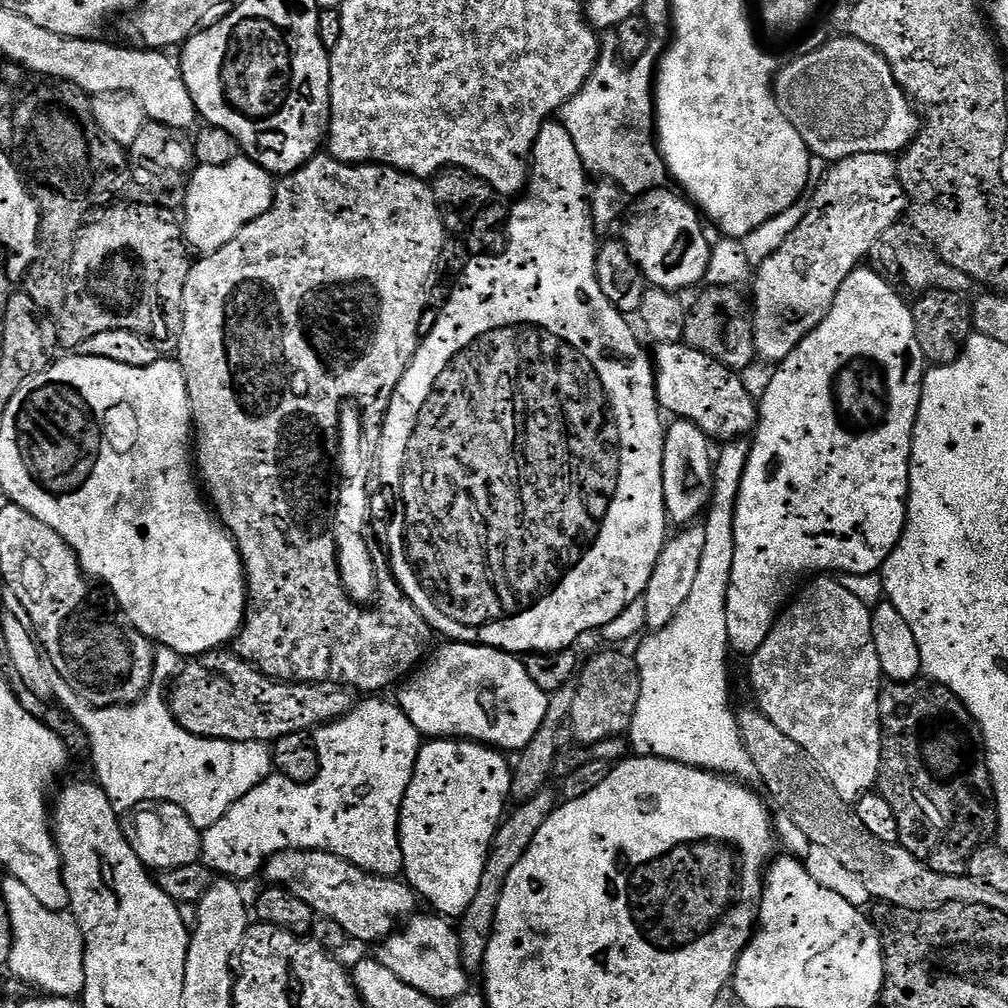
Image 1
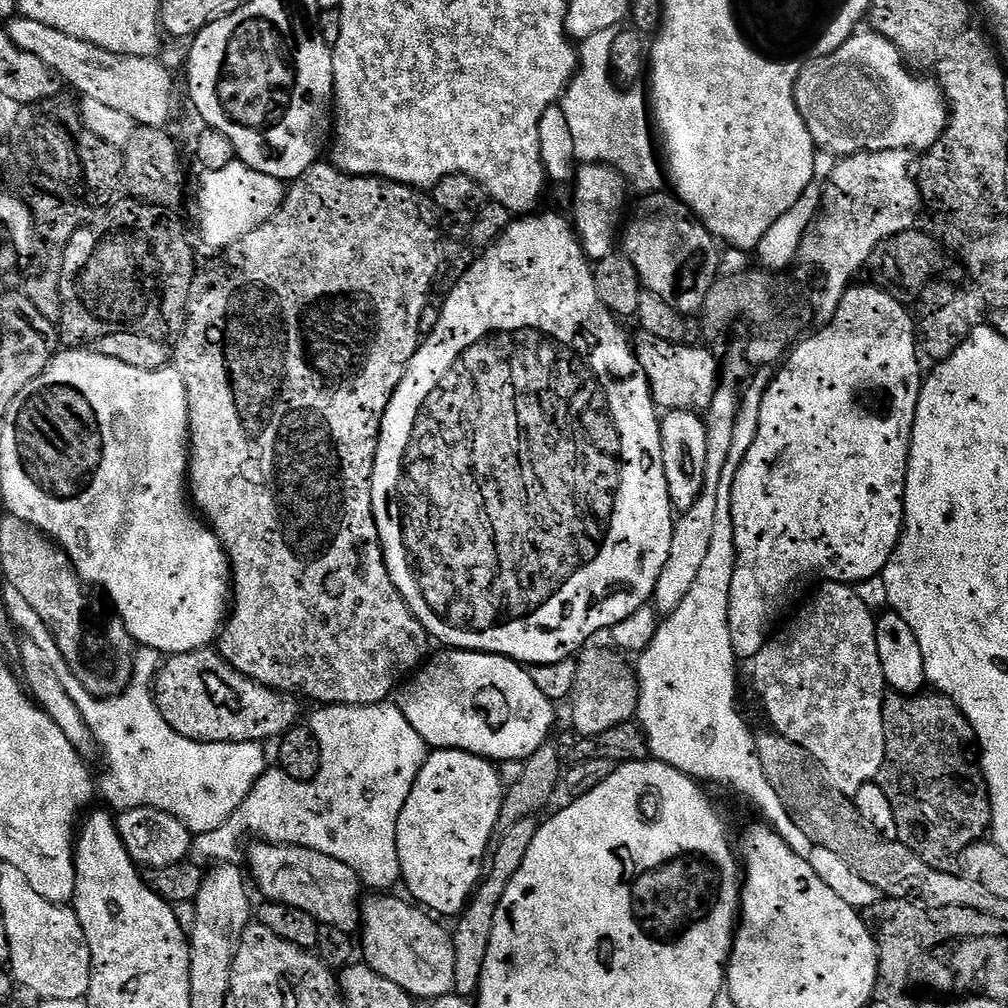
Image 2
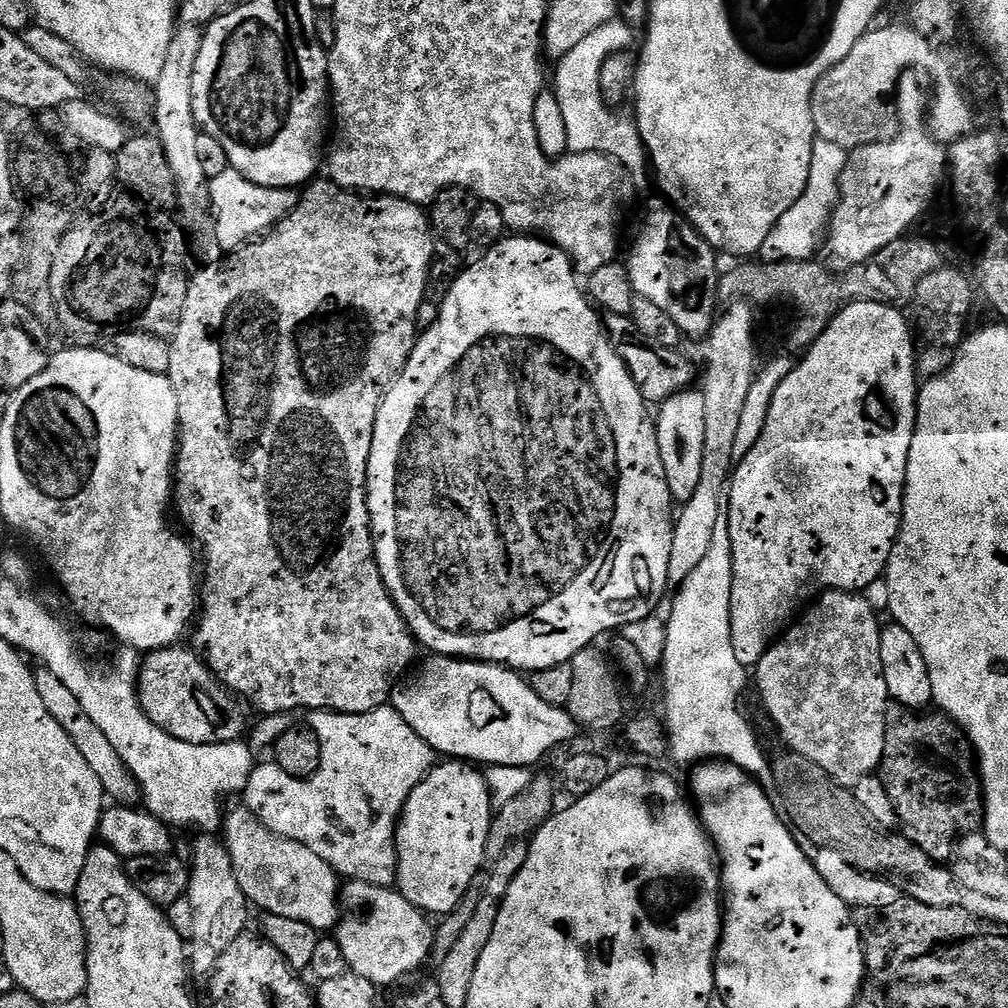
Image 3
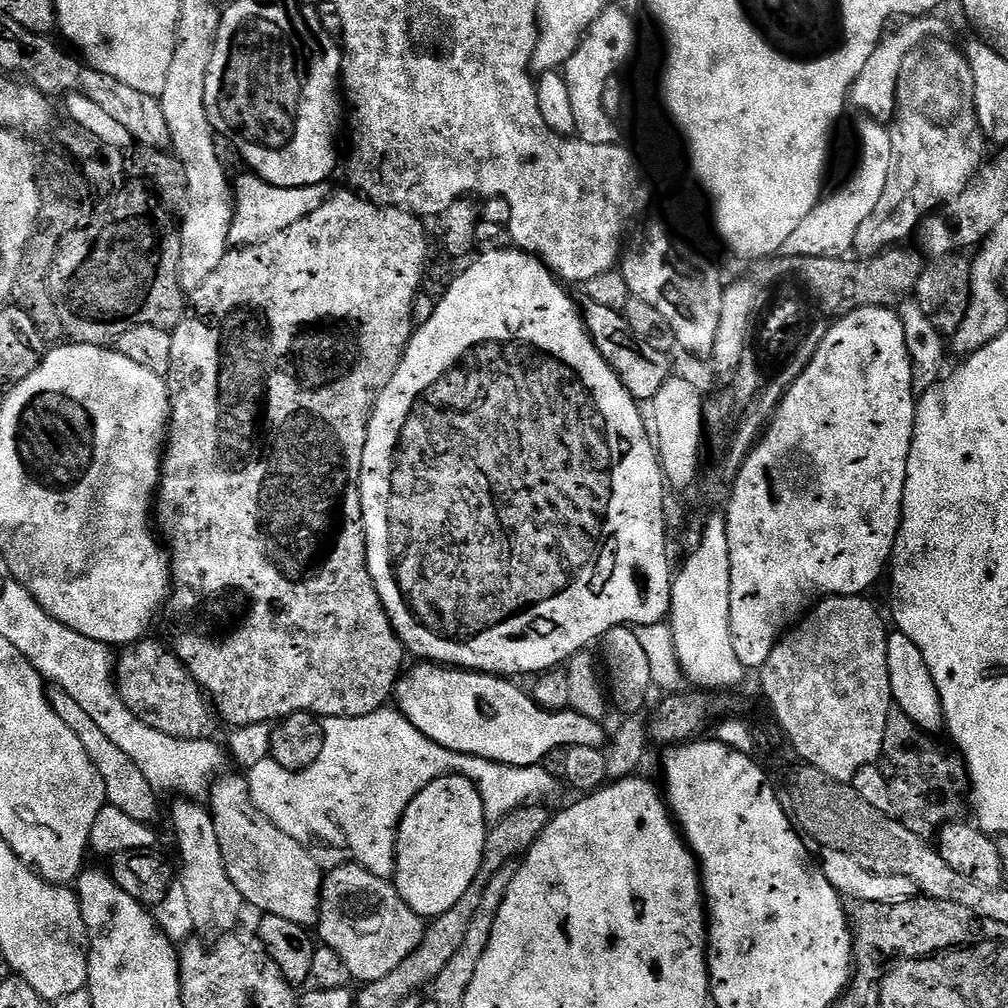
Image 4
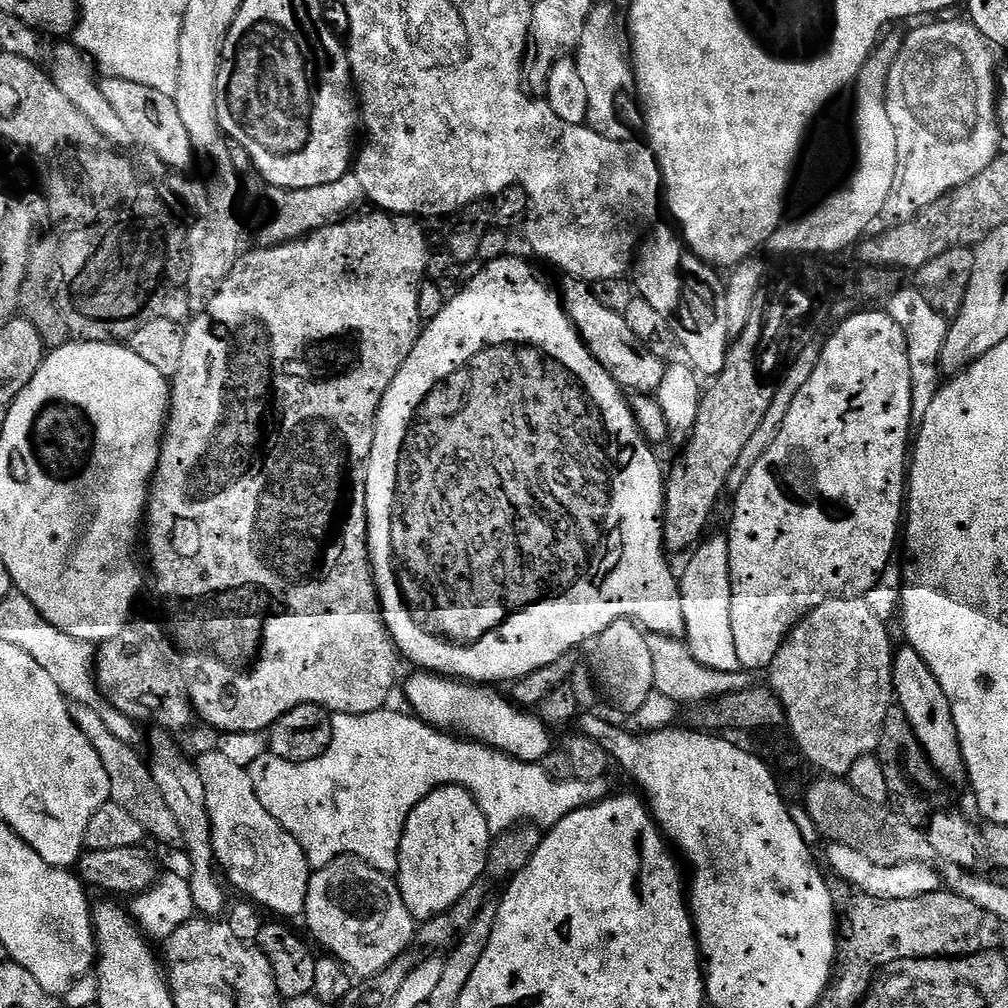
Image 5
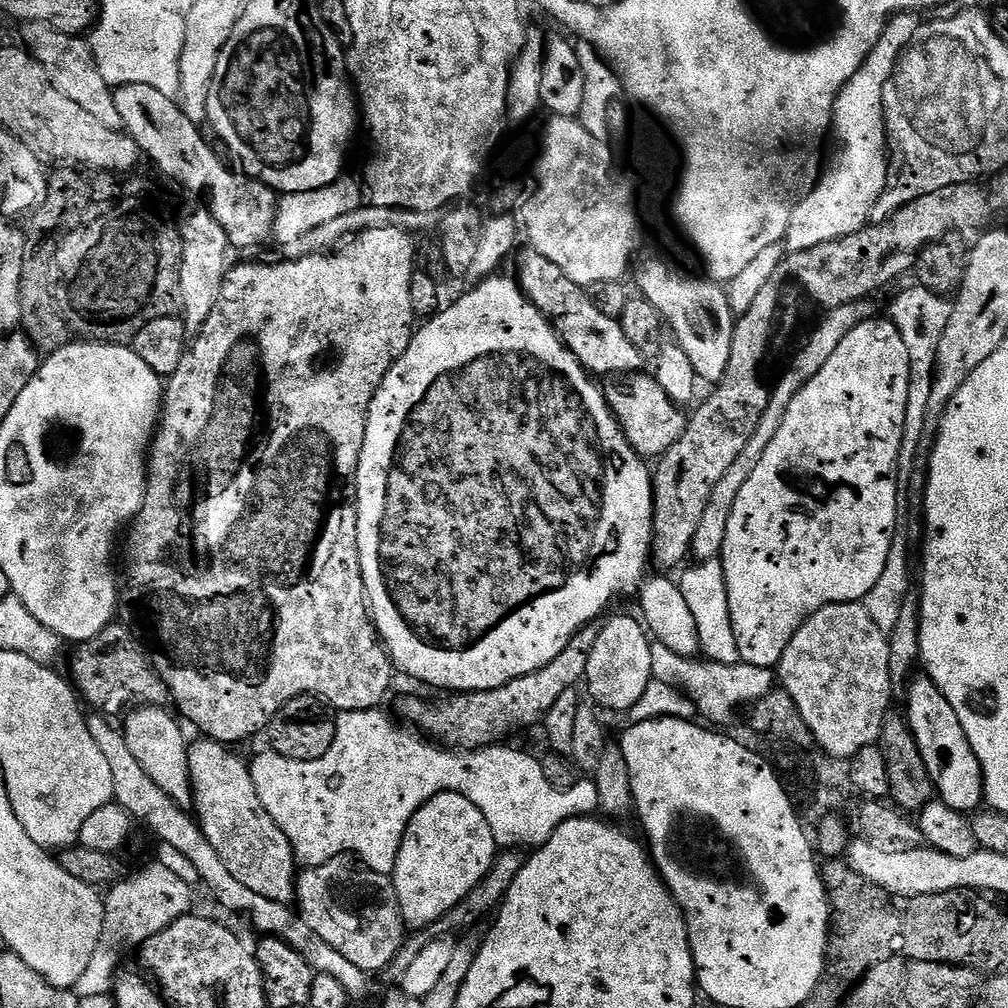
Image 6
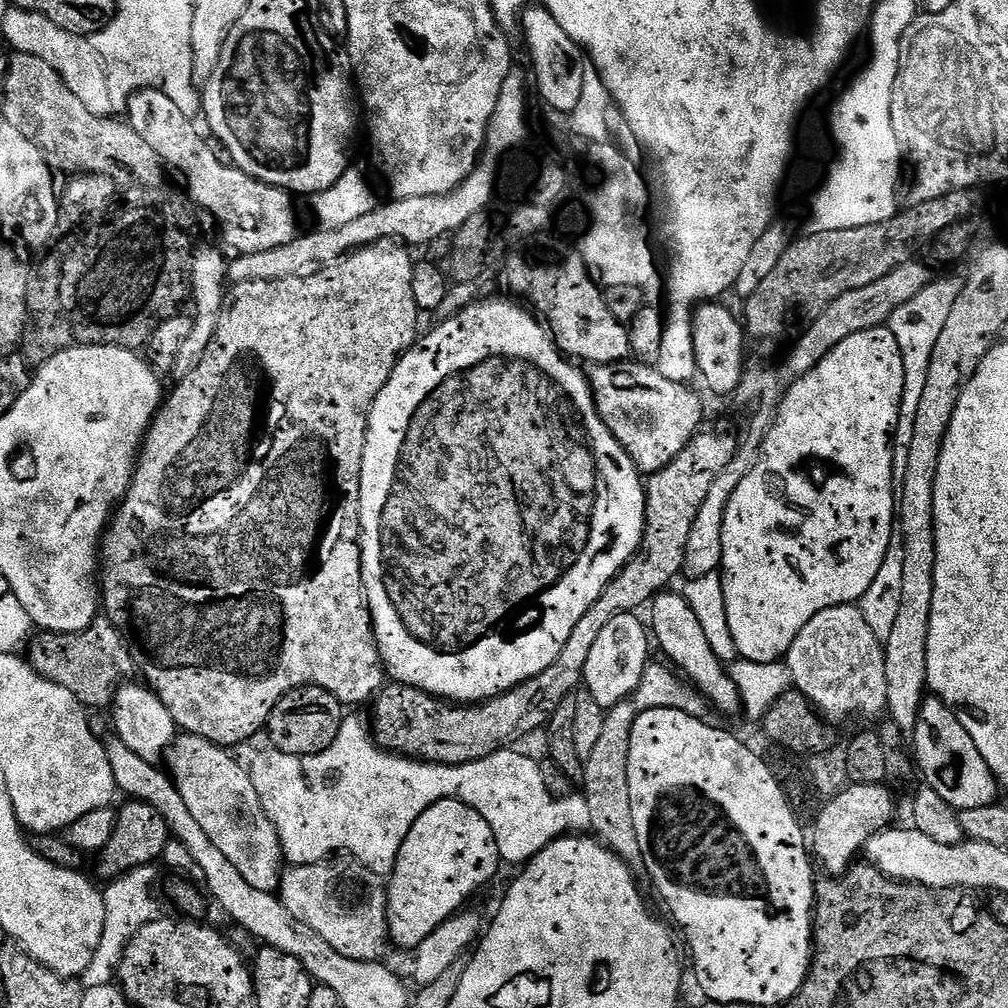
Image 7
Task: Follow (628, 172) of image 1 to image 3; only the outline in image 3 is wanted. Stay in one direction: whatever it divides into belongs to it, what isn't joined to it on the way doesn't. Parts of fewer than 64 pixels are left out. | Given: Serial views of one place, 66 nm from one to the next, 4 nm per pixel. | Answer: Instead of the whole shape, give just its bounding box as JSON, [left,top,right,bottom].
[552,18,648,180]

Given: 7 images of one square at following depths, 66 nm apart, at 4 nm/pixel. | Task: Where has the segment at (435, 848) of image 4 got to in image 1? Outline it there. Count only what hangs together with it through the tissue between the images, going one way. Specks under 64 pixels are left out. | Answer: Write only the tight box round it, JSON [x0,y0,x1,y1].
[400,738,512,918]

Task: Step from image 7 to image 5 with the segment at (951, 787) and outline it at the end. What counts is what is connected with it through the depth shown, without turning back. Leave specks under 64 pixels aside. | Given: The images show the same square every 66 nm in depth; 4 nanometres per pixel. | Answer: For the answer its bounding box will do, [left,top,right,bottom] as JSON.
[892,646,966,785]

